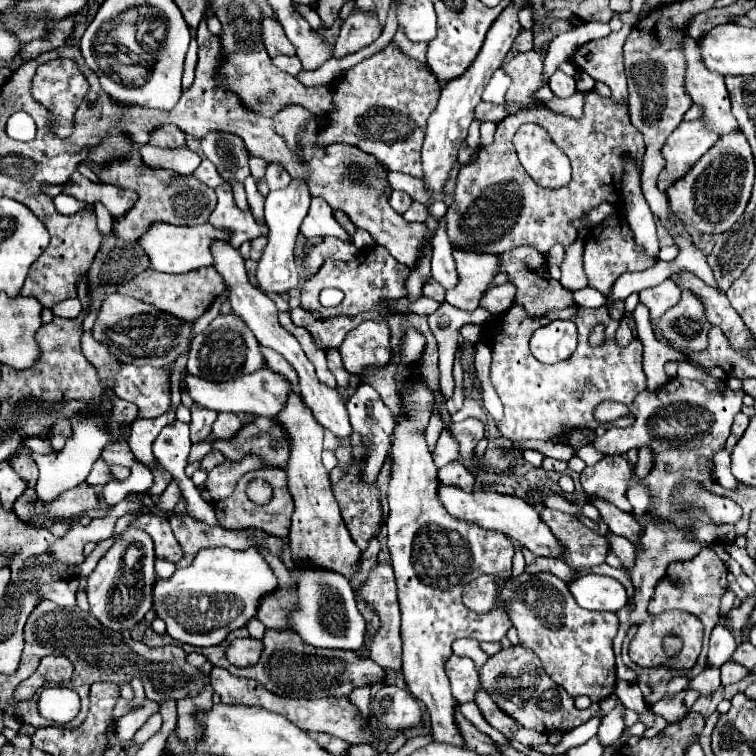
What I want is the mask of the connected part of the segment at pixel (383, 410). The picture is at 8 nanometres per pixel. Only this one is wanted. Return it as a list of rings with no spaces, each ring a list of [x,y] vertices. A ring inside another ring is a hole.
[[[365,382],[359,384],[357,392],[349,398],[347,410],[353,430],[357,430],[369,444],[369,458],[363,468],[363,482],[373,484],[389,450],[393,416],[383,404],[381,396],[375,392],[375,388],[371,388]]]

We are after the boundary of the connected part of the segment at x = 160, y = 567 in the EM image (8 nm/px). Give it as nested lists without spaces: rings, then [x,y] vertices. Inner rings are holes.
[[[155,560],[155,574],[157,578],[171,578],[175,572],[175,564],[169,560]]]

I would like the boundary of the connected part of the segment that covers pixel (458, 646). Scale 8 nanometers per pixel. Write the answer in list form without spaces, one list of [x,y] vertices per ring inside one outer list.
[[[463,638],[463,640],[455,640],[453,642],[453,654],[457,656],[469,656],[477,668],[481,668],[487,660],[487,656],[483,654],[483,650],[479,648],[479,642],[473,638]]]

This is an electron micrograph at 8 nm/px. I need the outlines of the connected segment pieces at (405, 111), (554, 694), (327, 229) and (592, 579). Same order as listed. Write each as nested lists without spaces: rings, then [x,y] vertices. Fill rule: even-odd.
[[[387,44],[385,50],[349,68],[349,72],[337,82],[337,86],[331,86],[331,90],[333,90],[333,102],[337,110],[327,116],[325,128],[319,130],[321,144],[335,144],[335,142],[353,144],[373,154],[387,168],[421,178],[421,142],[425,136],[427,118],[437,106],[435,96],[439,96],[439,90],[441,90],[441,86],[437,84],[437,78],[427,68],[417,66],[413,58],[405,58],[401,50],[397,50],[393,44]]]
[[[511,646],[491,656],[487,664],[479,670],[479,676],[481,676],[481,686],[487,690],[493,702],[505,714],[515,718],[525,728],[533,728],[543,734],[549,734],[555,730],[569,732],[575,726],[585,724],[591,716],[601,712],[597,704],[591,704],[587,710],[577,710],[573,704],[573,698],[565,690],[559,690],[553,684],[553,680],[545,674],[537,654],[533,654],[525,646]]]
[[[317,196],[311,200],[309,214],[301,224],[301,234],[309,240],[325,238],[325,236],[337,236],[337,238],[349,240],[347,232],[335,222],[333,208],[323,198],[317,198]]]
[[[581,576],[569,584],[575,602],[585,610],[611,610],[617,612],[627,602],[627,592],[621,582],[611,576]]]

